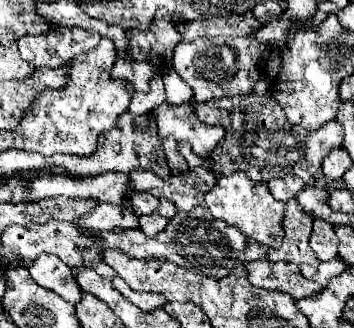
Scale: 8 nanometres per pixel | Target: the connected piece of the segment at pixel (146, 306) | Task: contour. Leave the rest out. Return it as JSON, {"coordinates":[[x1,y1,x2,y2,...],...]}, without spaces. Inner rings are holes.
{"coordinates":[[114,277,112,283,116,285,116,289,118,289,130,303,134,303,134,305,136,305,138,309,142,309,142,311,152,311,152,309,156,309,156,307,160,307,160,305,166,303,166,297,160,297,158,293,136,293,136,291,130,289,120,277]]}

